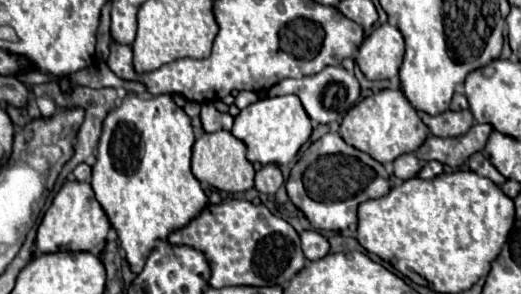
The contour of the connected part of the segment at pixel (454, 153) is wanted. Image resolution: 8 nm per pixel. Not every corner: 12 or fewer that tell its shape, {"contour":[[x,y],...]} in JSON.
{"contour":[[475,124],[463,136],[429,136],[415,156],[461,166],[485,148],[491,124]]}

